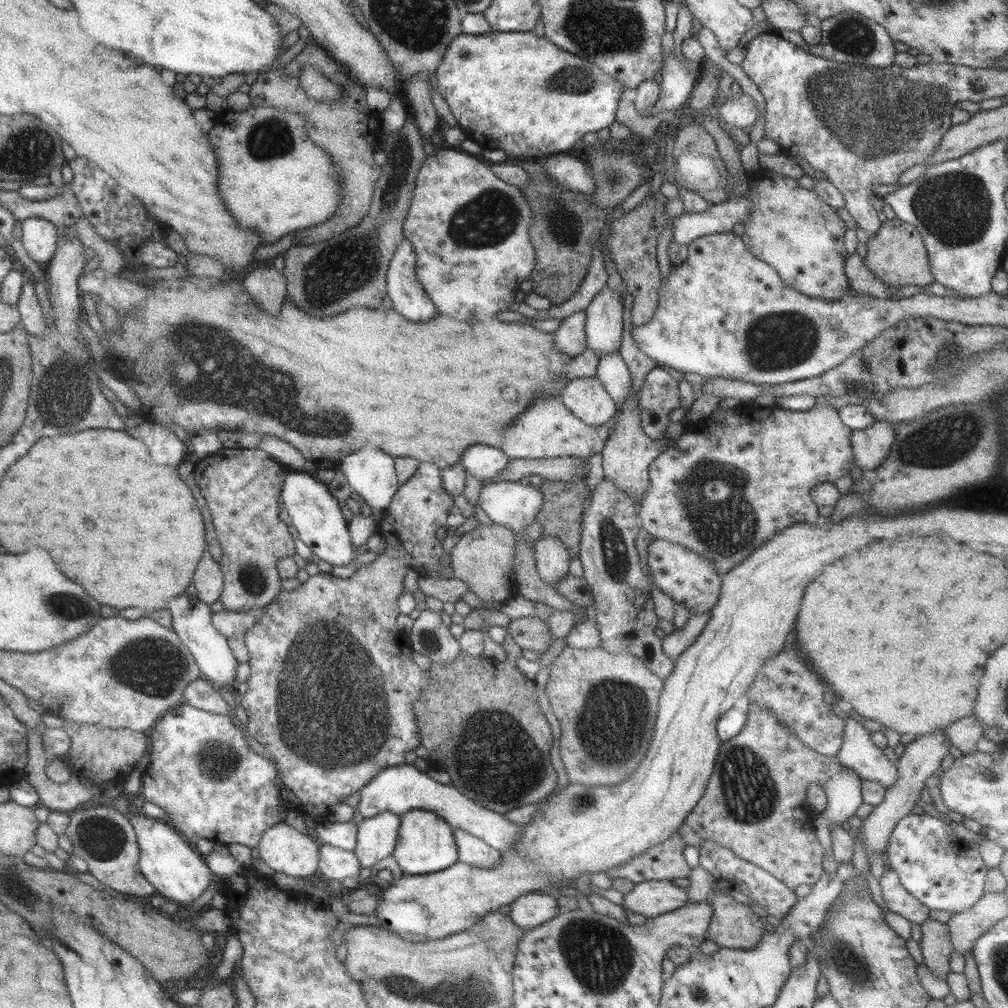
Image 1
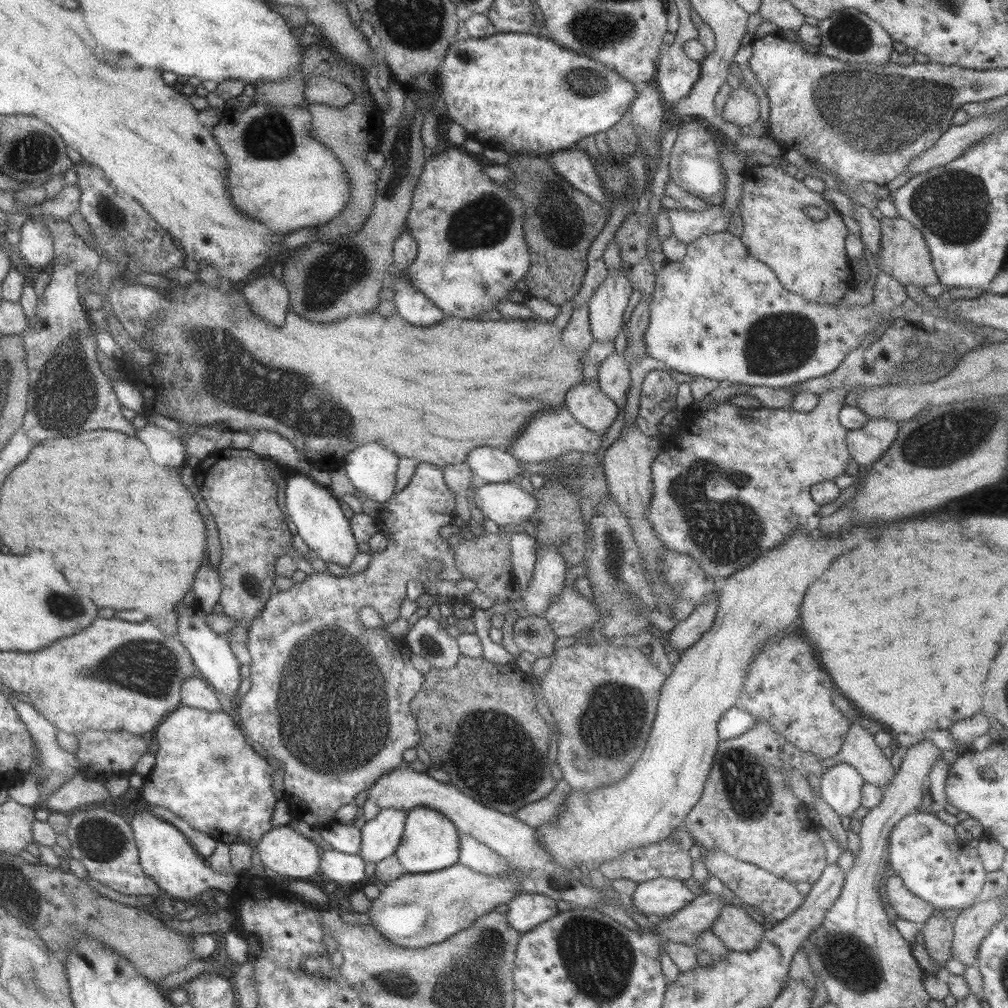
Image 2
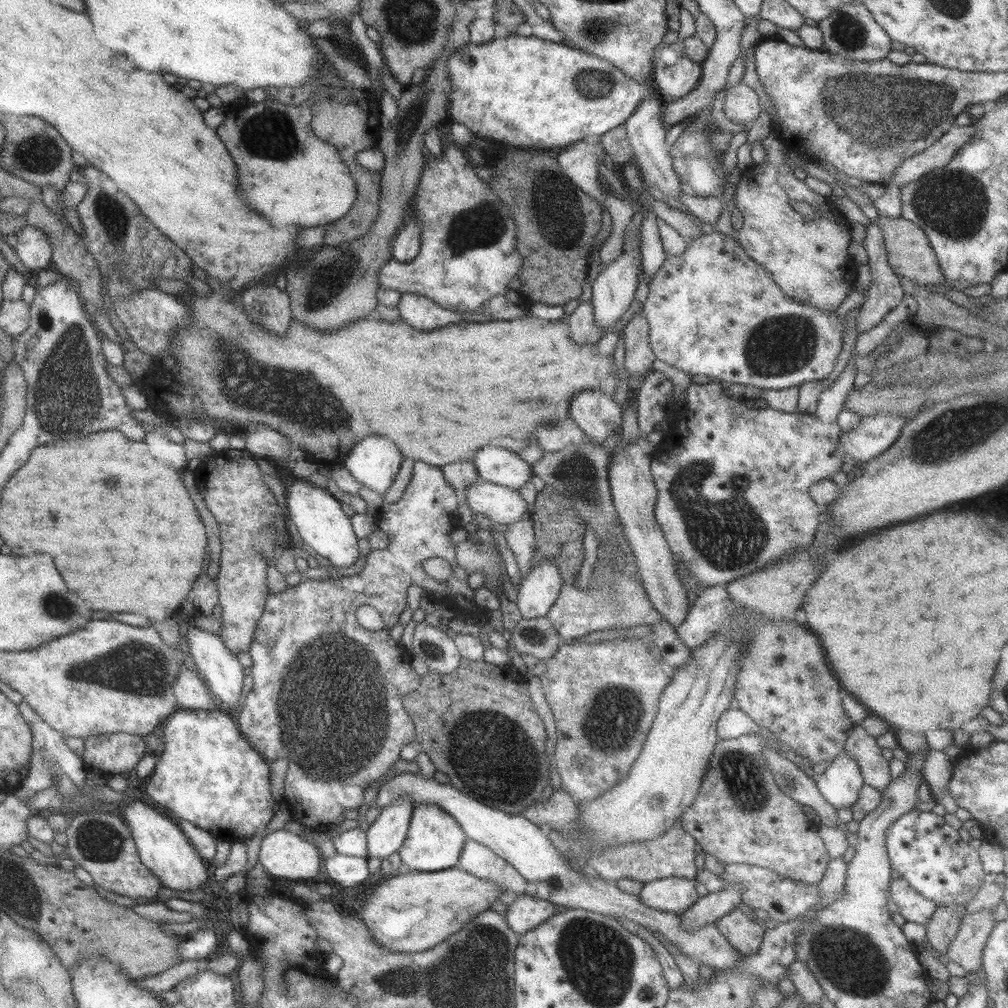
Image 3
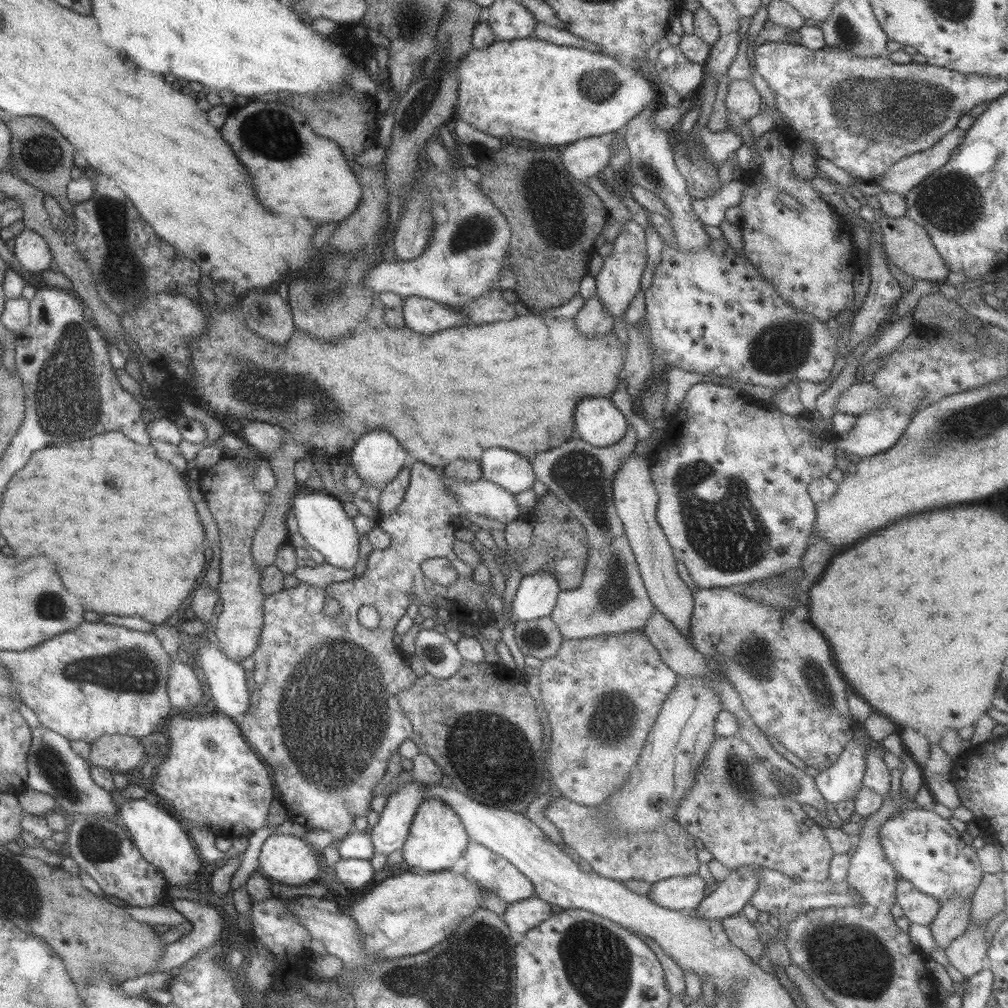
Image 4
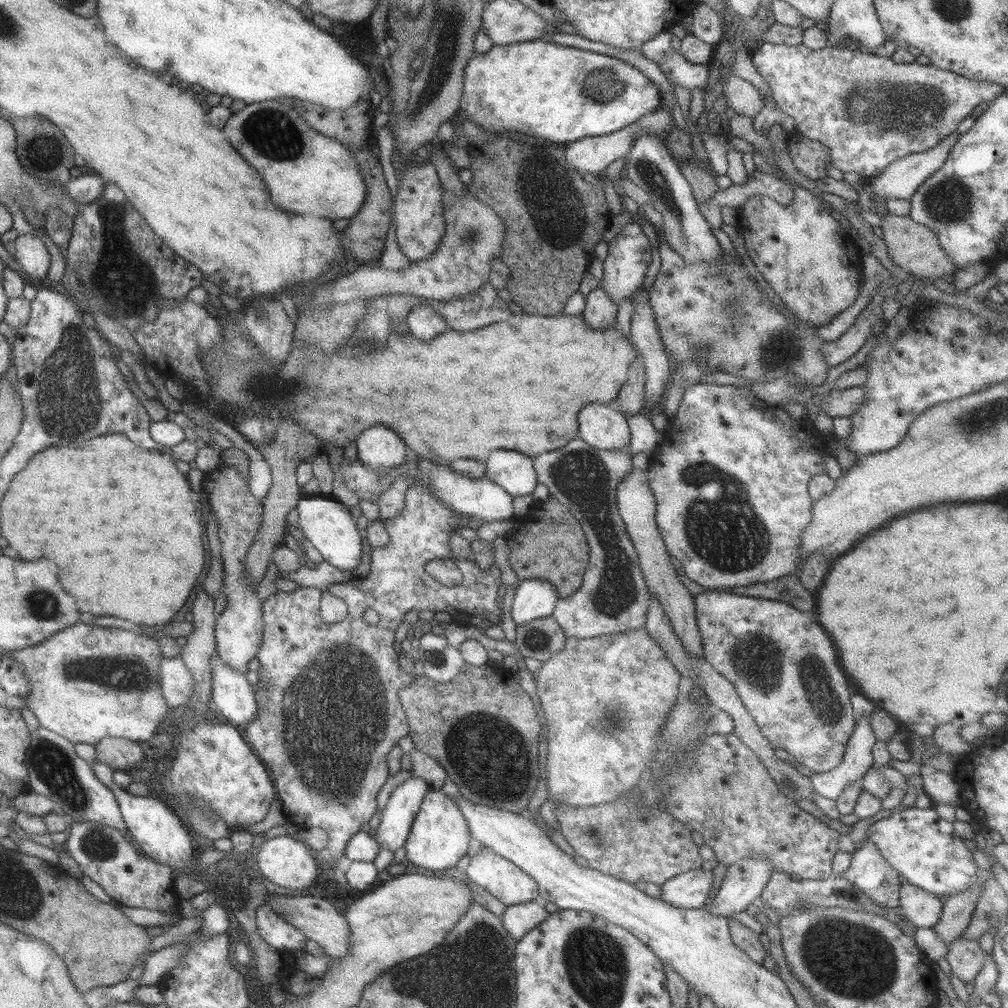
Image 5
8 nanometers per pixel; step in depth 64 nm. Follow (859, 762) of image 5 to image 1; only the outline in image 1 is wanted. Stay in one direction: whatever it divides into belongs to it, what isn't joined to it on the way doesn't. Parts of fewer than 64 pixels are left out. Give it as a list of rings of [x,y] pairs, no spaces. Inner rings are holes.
[[[845,768],[822,787],[827,801],[826,809],[817,813],[817,818],[813,819],[813,830],[820,842],[823,858],[832,852],[831,827],[840,826],[843,821],[855,815],[862,803],[861,781],[853,770]]]

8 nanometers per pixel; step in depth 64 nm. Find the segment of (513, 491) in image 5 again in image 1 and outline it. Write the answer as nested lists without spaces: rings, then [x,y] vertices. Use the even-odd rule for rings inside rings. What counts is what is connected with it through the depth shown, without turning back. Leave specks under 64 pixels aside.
[[[473,444],[462,450],[459,463],[467,474],[477,480],[489,480],[502,471],[508,460],[500,448]]]

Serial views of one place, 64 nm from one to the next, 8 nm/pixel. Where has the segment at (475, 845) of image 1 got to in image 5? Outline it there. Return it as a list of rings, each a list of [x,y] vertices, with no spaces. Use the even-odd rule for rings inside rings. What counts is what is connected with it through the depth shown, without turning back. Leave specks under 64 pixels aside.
[[[474,843],[469,851],[467,866],[464,868],[468,881],[483,887],[491,896],[507,907],[509,905],[531,902],[531,900],[539,900],[539,891],[537,891],[537,885],[535,885],[533,878],[527,876],[513,863],[496,855],[490,849],[483,846],[480,847]]]

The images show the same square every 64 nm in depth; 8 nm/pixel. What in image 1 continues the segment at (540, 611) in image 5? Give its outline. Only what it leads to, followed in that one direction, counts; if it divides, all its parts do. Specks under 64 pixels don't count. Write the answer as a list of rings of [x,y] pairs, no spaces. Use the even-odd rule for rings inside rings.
[[[547,534],[533,542],[534,561],[540,579],[554,588],[554,584],[567,573],[569,557],[564,544],[555,536]]]

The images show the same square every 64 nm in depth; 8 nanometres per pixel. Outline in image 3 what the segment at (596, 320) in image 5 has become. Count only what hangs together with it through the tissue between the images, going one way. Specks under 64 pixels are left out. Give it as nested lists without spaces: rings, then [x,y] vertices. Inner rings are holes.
[[[579,301],[579,304],[567,318],[569,339],[577,345],[593,345],[603,338],[603,331],[594,324],[591,302]]]

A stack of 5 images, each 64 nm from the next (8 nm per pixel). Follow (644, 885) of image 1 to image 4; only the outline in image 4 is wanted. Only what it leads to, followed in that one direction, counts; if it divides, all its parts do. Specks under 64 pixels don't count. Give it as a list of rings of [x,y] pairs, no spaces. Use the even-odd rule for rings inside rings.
[[[697,873],[673,876],[652,884],[646,896],[649,901],[667,910],[691,911],[703,900],[707,884]]]

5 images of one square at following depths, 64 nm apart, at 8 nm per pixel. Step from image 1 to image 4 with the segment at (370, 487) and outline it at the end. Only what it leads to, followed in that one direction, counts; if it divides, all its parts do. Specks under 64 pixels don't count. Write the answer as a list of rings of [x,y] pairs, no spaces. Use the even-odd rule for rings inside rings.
[[[381,430],[367,432],[352,446],[350,465],[363,484],[382,488],[409,461],[408,454],[399,448],[395,438]]]

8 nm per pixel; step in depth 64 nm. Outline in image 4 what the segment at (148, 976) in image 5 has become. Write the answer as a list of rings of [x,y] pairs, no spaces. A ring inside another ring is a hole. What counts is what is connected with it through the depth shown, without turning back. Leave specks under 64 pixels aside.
[[[173,899],[170,904],[191,923],[190,932],[181,935],[175,942],[167,943],[160,962],[148,973],[179,967],[220,938],[223,919],[213,906],[184,899]]]

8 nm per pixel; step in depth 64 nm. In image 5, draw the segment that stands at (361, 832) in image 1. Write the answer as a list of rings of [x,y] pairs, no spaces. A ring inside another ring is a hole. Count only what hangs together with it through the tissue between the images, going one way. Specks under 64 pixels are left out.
[[[409,777],[389,794],[386,806],[380,812],[379,826],[374,829],[374,839],[381,849],[386,848],[387,850],[394,851],[404,846],[407,835],[411,832],[411,824],[413,823],[415,814],[419,811],[423,797],[425,797],[425,794],[429,790],[431,790],[430,786],[423,779]]]

